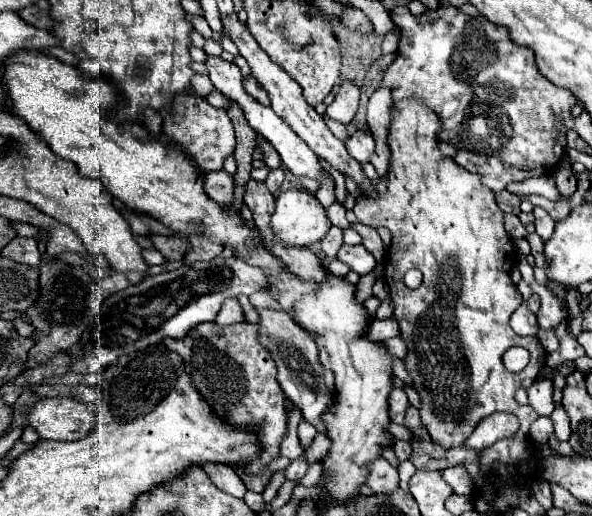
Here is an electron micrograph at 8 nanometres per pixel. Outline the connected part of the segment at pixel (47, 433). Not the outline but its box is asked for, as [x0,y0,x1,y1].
[27,399,97,441]

